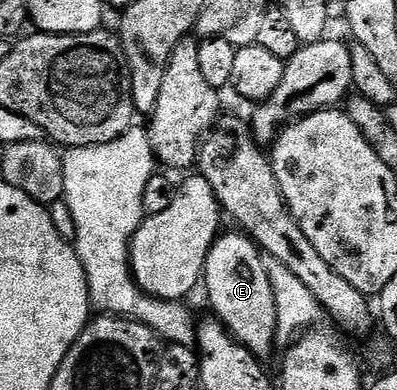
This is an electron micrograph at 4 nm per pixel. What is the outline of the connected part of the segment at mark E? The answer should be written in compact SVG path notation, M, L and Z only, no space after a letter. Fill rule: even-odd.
M243 232L221 233L210 248L202 275L203 289L208 289L211 313L227 326L229 332L252 355L267 360L278 346L278 304L270 284L268 264L259 246Z

